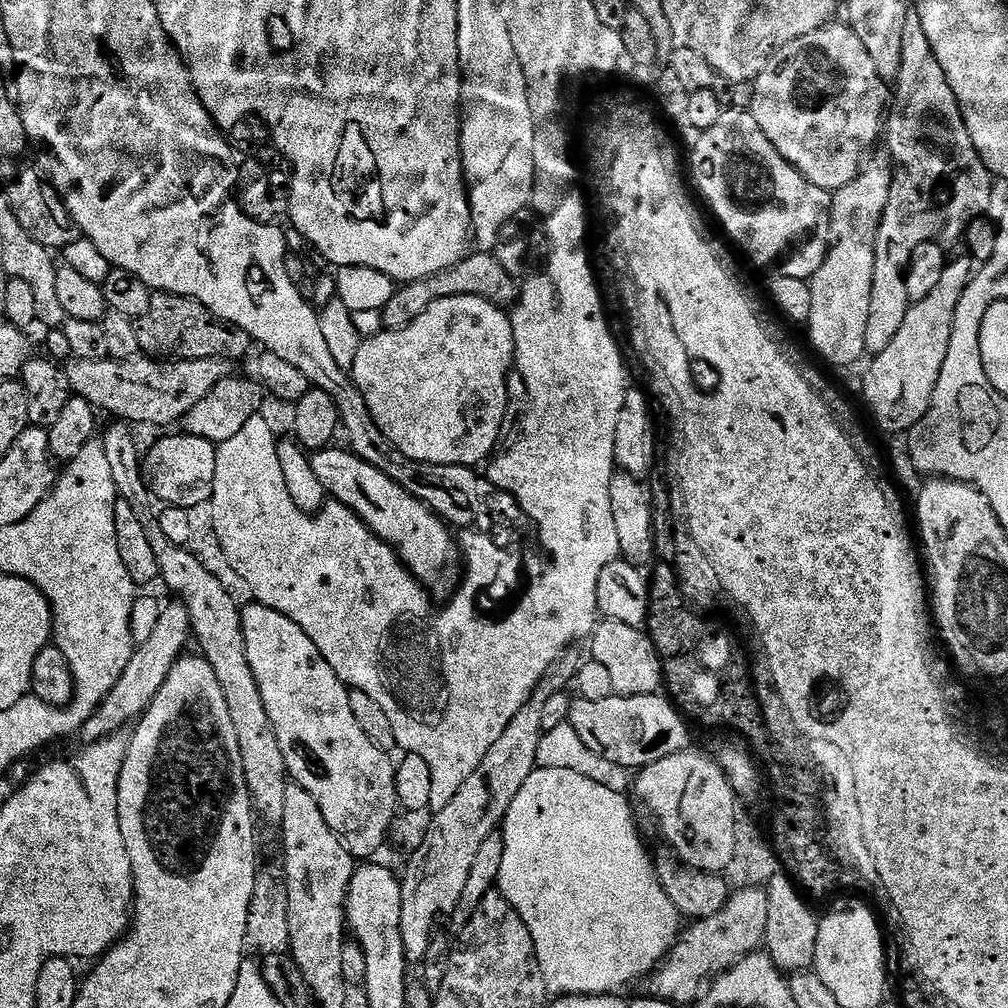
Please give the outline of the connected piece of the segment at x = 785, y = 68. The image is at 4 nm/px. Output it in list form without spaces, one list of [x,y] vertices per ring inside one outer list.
[[[833,22],[827,24],[822,30],[814,30],[814,34],[806,34],[806,38],[798,38],[794,42],[782,46],[782,50],[778,50],[772,55],[766,70],[762,70],[762,74],[754,81],[754,102],[750,111],[752,117],[758,122],[758,126],[762,126],[762,134],[766,134],[766,138],[770,138],[774,150],[778,150],[778,154],[782,154],[782,158],[786,158],[786,162],[790,166],[794,166],[806,179],[814,182],[814,186],[822,186],[825,190],[834,194],[842,186],[854,182],[854,178],[859,174],[866,157],[873,151],[871,148],[875,146],[876,139],[879,136],[881,139],[882,129],[886,124],[886,109],[889,104],[889,85],[878,74],[878,70],[874,70],[874,61],[871,60],[870,54],[866,51],[865,44],[859,40],[858,34],[854,34],[854,30],[848,27],[847,23]]]

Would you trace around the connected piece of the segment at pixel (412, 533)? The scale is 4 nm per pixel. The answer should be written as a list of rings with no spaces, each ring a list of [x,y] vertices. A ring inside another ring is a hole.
[[[344,446],[336,447],[321,448],[310,456],[314,474],[318,474],[318,482],[322,482],[325,493],[335,503],[345,504],[350,511],[358,514],[358,518],[362,518],[378,539],[385,540],[416,581],[424,585],[433,601],[440,602],[455,596],[462,584],[462,549],[457,537],[448,533],[449,525],[381,470],[356,456],[355,452]]]

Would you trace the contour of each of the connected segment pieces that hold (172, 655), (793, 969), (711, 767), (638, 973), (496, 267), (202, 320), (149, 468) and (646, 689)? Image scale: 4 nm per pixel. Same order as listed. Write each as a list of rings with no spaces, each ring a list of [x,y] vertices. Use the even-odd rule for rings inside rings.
[[[174,600],[172,604],[165,605],[159,616],[157,628],[149,641],[139,645],[133,651],[122,678],[119,679],[111,694],[100,704],[97,712],[84,724],[82,736],[87,743],[95,743],[97,740],[107,739],[111,735],[119,733],[126,724],[131,725],[143,716],[145,710],[152,704],[158,690],[170,674],[170,670],[176,665],[180,657],[185,653],[185,648],[192,640],[192,620],[189,610],[183,601]]]
[[[779,874],[774,877],[767,883],[766,891],[769,898],[769,917],[763,947],[768,957],[785,974],[795,974],[811,969],[816,963],[816,947],[820,929],[818,916],[812,913],[811,906],[807,904],[809,901],[787,875]]]
[[[685,750],[670,754],[670,758],[662,758],[650,766],[639,769],[634,780],[636,796],[652,811],[664,840],[669,844],[677,860],[700,872],[724,874],[733,867],[736,859],[736,810],[738,797],[730,786],[728,776],[720,769],[711,755],[703,756],[700,752]]]
[[[537,768],[526,778],[522,790],[510,802],[510,810],[504,815],[502,833],[505,840],[498,891],[514,906],[514,910],[526,922],[526,930],[530,930],[530,938],[534,938],[534,950],[538,954],[538,966],[542,966],[542,978],[546,978],[549,993],[560,996],[606,996],[619,993],[620,988],[632,984],[635,980],[643,981],[660,967],[661,960],[667,956],[682,931],[682,917],[674,902],[664,893],[660,879],[656,876],[656,865],[653,857],[648,857],[644,849],[644,840],[636,829],[636,820],[632,817],[632,808],[628,805],[629,797],[623,792],[606,790],[606,786],[598,786],[598,782],[590,782],[590,778],[582,778],[582,774],[574,774],[570,770],[546,770]]]
[[[476,250],[469,255],[467,260],[463,260],[457,268],[453,268],[450,272],[403,285],[393,294],[389,304],[382,311],[383,327],[395,330],[410,326],[410,322],[414,322],[414,318],[418,318],[418,314],[422,314],[434,302],[451,296],[481,296],[491,300],[493,304],[508,306],[517,299],[518,287],[516,286],[518,286],[517,281],[512,278],[495,255]]]
[[[170,292],[153,295],[150,310],[135,321],[135,326],[141,353],[165,361],[225,357],[237,362],[254,348],[252,336],[246,334],[246,330],[218,319],[205,304],[189,296],[173,296]]]
[[[179,435],[162,437],[149,452],[146,452],[142,467],[144,479],[152,489],[152,495],[161,505],[190,509],[211,501],[217,445],[211,444],[206,438]]]
[[[604,620],[597,623],[596,630],[590,637],[591,644],[591,659],[602,662],[602,666],[606,666],[615,695],[650,696],[661,691],[660,659],[647,631],[634,626],[626,626],[626,622]]]

